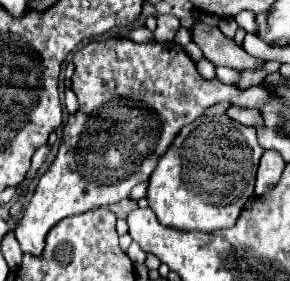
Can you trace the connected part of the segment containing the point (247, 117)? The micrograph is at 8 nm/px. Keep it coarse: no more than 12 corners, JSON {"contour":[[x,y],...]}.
{"contour":[[228,107],[226,115],[242,125],[262,125],[260,113]]}

